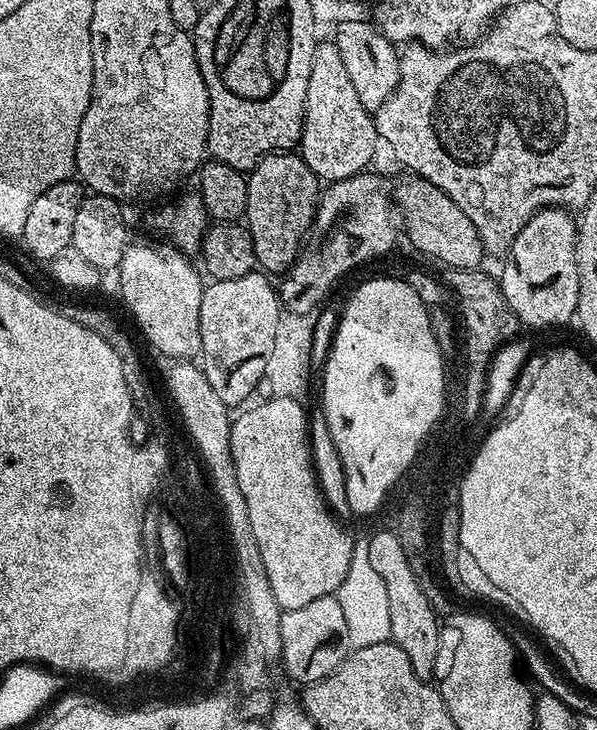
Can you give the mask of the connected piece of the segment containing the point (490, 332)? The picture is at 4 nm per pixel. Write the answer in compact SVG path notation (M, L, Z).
M444 268L443 271L448 275L448 280L452 280L456 288L460 288L460 300L464 300L464 320L468 320L468 356L472 356L472 384L468 384L468 412L480 416L489 364L500 347L521 335L522 325L514 310L510 308L510 303L500 289L500 281L495 275L487 276L484 270L475 268Z

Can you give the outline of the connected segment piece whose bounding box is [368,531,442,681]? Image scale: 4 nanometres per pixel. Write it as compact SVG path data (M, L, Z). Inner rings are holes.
M395 531L371 533L368 541L370 562L386 585L386 598L390 598L391 641L406 653L406 658L410 658L410 666L414 666L414 674L418 674L418 678L431 681L436 676L436 660L442 651L440 647L442 624L441 621L436 621L437 609L433 608L426 598L420 579L414 574L414 570L410 570L406 550L402 550L402 542Z

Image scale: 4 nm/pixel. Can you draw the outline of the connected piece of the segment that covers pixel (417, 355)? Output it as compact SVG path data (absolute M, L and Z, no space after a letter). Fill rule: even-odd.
M380 276L377 280L368 280L365 284L360 284L352 292L352 297L348 300L348 305L339 313L338 323L336 325L335 336L332 337L332 346L328 352L328 358L322 365L322 372L324 372L324 424L328 427L328 436L332 439L332 448L336 451L336 456L340 459L340 468L344 471L344 500L348 503L348 508L352 512L357 512L360 516L368 516L371 512L376 512L384 504L384 499L387 498L388 493L391 493L396 486L392 480L396 480L396 472L401 472L404 464L408 464L408 456L412 456L412 448L416 448L416 440L420 440L420 436L424 436L424 432L428 432L428 424L432 424L432 420L436 420L436 412L440 412L440 391L442 387L443 376L443 362L442 354L439 352L438 342L435 340L434 330L431 328L431 318L429 316L428 306L425 305L414 290L407 285L404 278L398 280L391 280L388 276Z

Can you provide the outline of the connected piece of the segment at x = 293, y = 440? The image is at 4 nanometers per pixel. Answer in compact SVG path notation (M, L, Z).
M289 397L265 398L261 404L253 408L245 407L240 417L231 421L232 433L230 434L230 454L234 458L234 474L238 478L238 487L242 489L242 498L246 498L246 510L250 514L250 526L254 529L254 542L258 542L258 550L262 554L262 566L266 566L266 578L270 578L270 590L274 590L274 598L278 598L280 607L285 610L298 610L298 606L307 606L310 602L323 596L331 596L342 586L342 578L346 578L346 570L350 570L350 558L352 557L353 537L347 536L340 529L340 524L328 513L324 505L324 496L316 485L316 472L312 469L312 448L308 445L308 416L300 400L292 400Z

